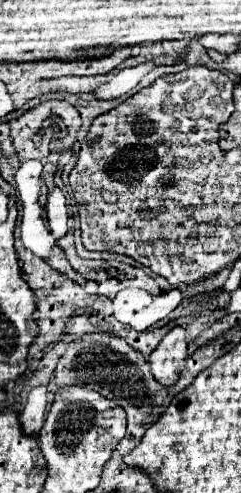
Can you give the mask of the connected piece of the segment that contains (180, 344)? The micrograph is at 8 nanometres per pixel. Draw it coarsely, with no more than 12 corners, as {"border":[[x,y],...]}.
{"border":[[173,327],[153,351],[153,377],[171,387],[185,369],[185,329]]}

